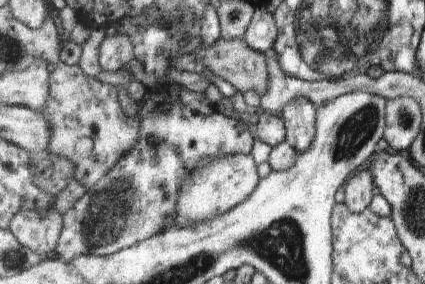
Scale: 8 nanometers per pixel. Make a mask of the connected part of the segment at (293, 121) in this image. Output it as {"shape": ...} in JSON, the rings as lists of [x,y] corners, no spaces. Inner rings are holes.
{"shape":[[[306,97],[292,101],[284,109],[283,119],[288,129],[287,141],[298,149],[300,154],[310,151],[312,143],[316,141],[318,111],[317,106]]]}

